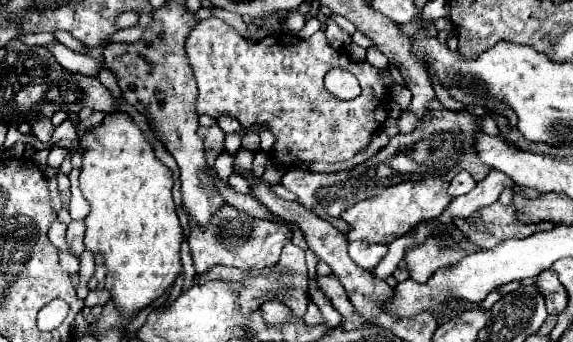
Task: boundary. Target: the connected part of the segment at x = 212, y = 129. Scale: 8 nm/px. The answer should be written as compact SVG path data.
M213 124L209 128L199 128L199 136L205 140L205 150L207 150L207 162L213 166L213 160L217 158L217 154L223 152L223 138L225 138L225 132Z

